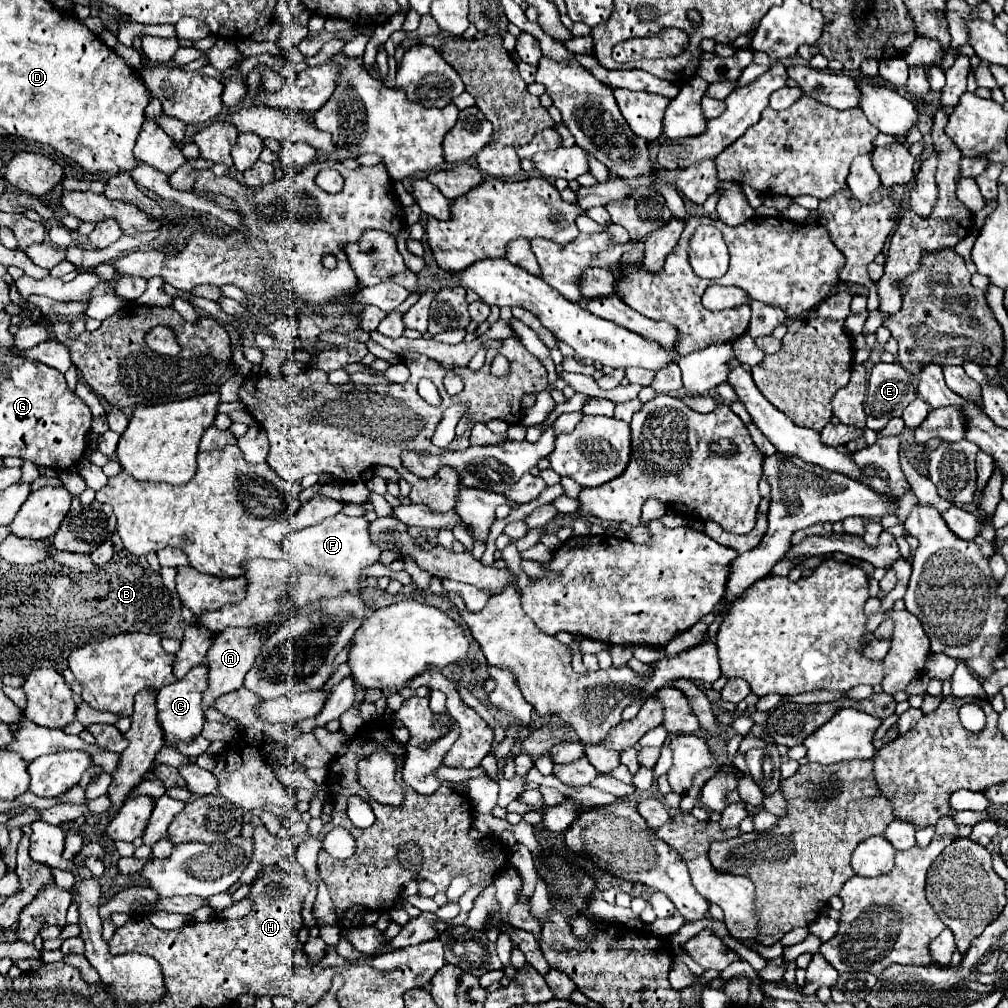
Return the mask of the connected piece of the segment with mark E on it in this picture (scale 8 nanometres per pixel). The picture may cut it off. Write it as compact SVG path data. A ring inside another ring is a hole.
M897 362L875 364L869 374L865 400L867 428L875 432L885 428L885 424L895 416L901 416L905 406L915 398L917 394L911 374L907 374Z

